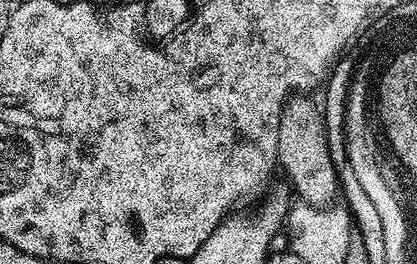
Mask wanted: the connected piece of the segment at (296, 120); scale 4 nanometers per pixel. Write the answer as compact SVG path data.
M296 96L284 104L279 120L277 163L303 203L326 208L335 203L339 182L328 148L323 111L308 99Z

